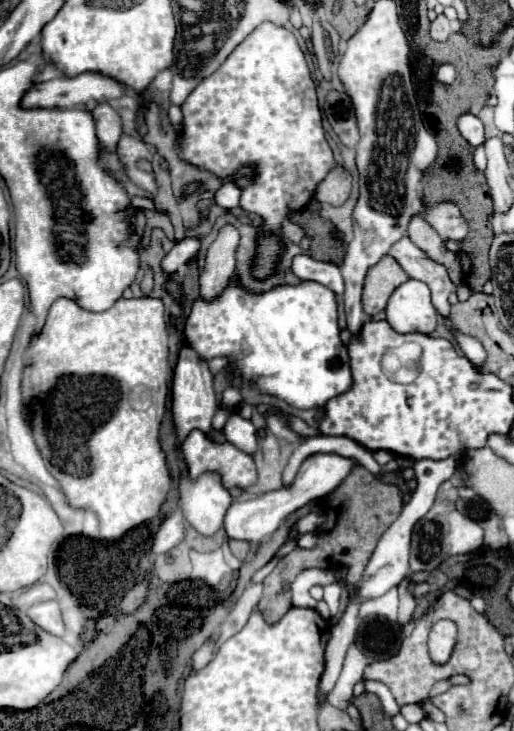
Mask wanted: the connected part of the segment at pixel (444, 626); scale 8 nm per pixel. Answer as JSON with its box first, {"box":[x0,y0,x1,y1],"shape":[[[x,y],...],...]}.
{"box":[428,620,456,664],"shape":[[[450,620],[436,622],[430,632],[430,640],[428,640],[432,660],[438,664],[444,664],[450,658],[454,640],[456,640],[456,624]]]}

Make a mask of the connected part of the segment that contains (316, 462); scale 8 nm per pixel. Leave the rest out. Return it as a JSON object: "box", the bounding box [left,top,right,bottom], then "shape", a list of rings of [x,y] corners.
{"box":[224,454,356,542],"shape":[[[316,454],[304,460],[292,486],[282,486],[280,490],[264,492],[256,498],[242,500],[242,502],[234,500],[224,518],[224,528],[226,528],[228,538],[246,540],[246,542],[262,542],[264,538],[276,532],[276,528],[286,520],[288,514],[306,506],[310,500],[322,498],[326,496],[326,492],[332,492],[338,486],[338,480],[342,480],[342,476],[350,472],[350,464],[356,464],[356,462],[350,458],[336,456],[336,454]]]}

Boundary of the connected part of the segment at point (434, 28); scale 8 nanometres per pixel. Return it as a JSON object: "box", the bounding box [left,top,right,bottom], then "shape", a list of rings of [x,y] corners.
{"box":[430,16,452,42],"shape":[[[438,16],[434,22],[432,22],[432,26],[430,26],[430,36],[436,40],[436,42],[444,42],[444,40],[448,40],[448,36],[450,36],[452,32],[450,32],[450,22],[446,20],[446,16]]]}

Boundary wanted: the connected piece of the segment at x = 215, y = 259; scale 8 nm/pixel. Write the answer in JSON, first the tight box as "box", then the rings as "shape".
{"box":[200,224,240,298],"shape":[[[226,224],[220,228],[218,238],[212,242],[206,258],[206,268],[200,274],[200,296],[212,298],[216,296],[228,282],[228,278],[236,270],[236,248],[240,242],[240,234],[236,226]]]}

